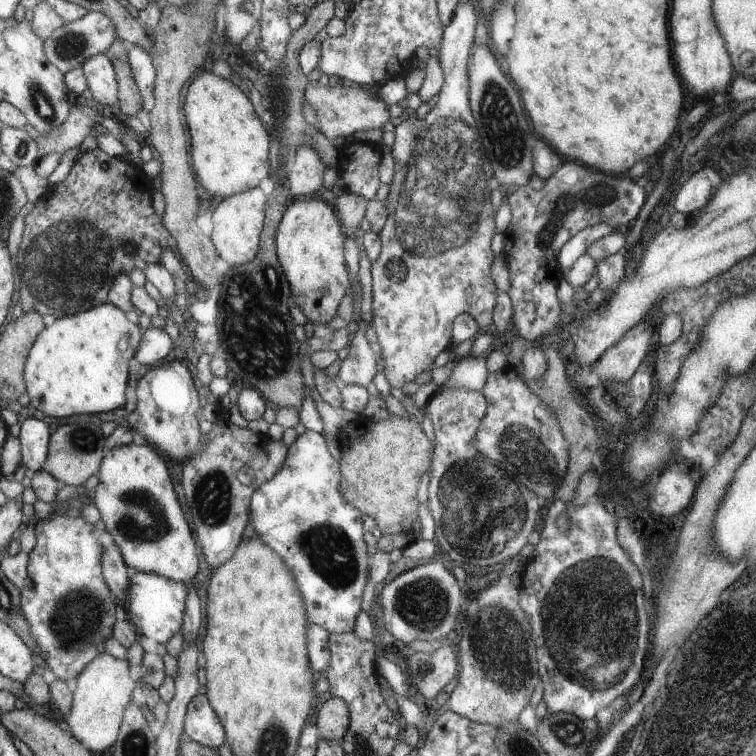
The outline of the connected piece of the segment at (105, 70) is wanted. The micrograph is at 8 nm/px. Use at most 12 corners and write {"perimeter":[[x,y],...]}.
{"perimeter":[[105,53],[83,66],[95,100],[116,111],[118,76]]}

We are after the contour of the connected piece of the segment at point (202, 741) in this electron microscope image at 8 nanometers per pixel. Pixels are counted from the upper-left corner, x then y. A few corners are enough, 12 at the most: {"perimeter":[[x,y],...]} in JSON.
{"perimeter":[[206,695],[190,700],[183,730],[217,749],[224,728]]}

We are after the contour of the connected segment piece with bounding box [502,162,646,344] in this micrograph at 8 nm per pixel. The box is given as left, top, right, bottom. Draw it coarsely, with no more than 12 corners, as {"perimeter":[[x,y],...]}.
{"perimeter":[[561,164],[508,196],[513,319],[536,344],[561,322],[557,262],[588,227],[646,200],[628,176]]}

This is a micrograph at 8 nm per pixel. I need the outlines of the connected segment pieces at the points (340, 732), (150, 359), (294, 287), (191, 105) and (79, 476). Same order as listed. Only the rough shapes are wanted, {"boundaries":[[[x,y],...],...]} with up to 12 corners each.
{"boundaries":[[[343,699],[324,702],[315,722],[323,740],[342,742],[351,725]],[[150,327],[136,361],[150,368],[176,347],[164,329]],[[296,199],[275,242],[296,304],[325,325],[350,286],[342,226]],[[197,77],[184,113],[211,196],[270,174],[270,136],[230,79]],[[66,424],[51,439],[50,473],[66,485],[99,475],[107,437]]]}

